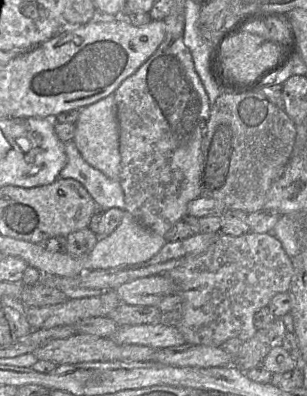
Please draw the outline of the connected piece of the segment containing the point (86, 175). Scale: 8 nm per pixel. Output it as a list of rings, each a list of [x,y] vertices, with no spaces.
[[[72,140],[64,143],[66,164],[57,178],[71,178],[78,181],[91,195],[101,211],[119,208],[124,211],[125,197],[119,181],[112,180],[100,170],[89,165]]]

